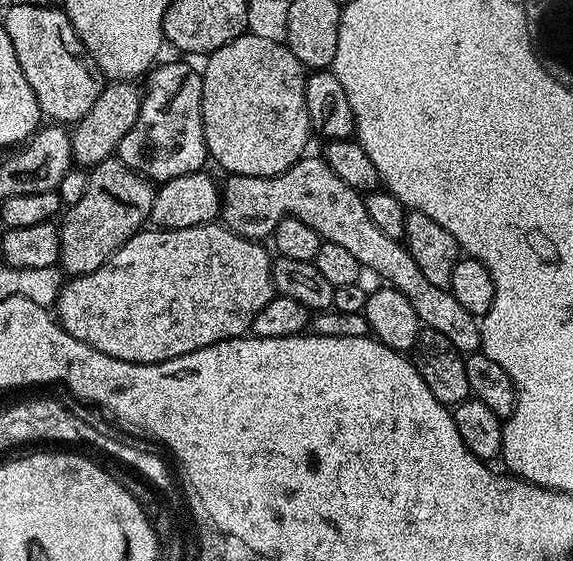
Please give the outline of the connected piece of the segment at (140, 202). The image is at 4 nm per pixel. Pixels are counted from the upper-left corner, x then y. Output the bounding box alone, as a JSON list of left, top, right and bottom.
[58,157,155,277]

